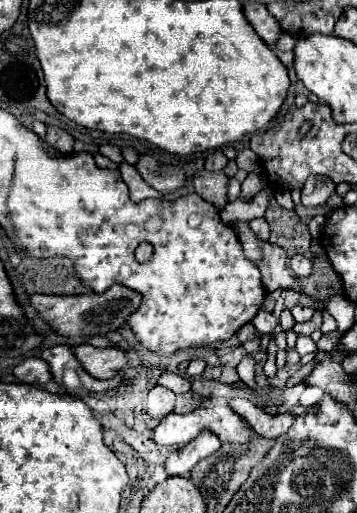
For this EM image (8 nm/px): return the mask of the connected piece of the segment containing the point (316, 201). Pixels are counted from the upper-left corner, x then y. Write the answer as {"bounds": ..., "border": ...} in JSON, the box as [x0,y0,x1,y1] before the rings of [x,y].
{"bounds":[302,177,336,207],"border":[[[308,177],[308,181],[302,187],[302,205],[304,207],[318,207],[328,201],[328,197],[334,193],[336,183],[328,181],[328,177]]]}

